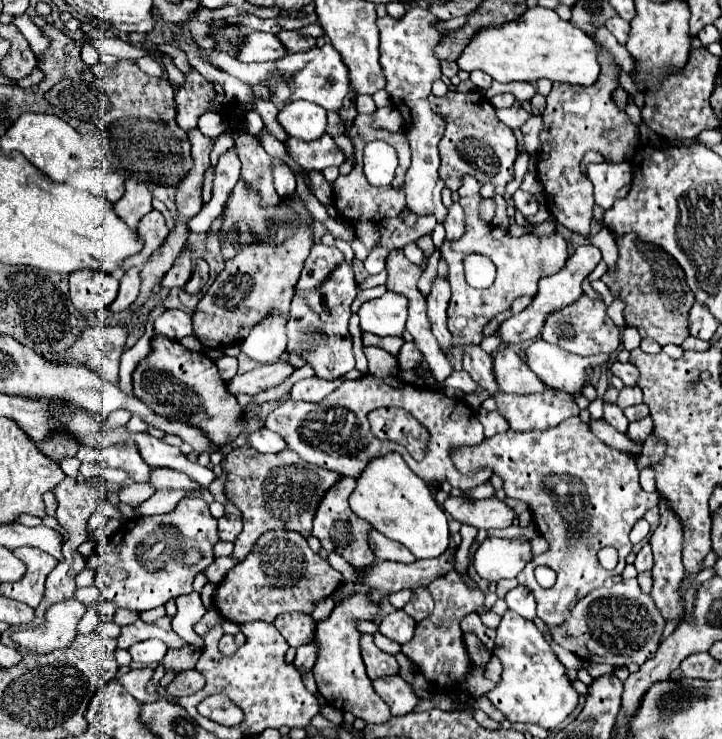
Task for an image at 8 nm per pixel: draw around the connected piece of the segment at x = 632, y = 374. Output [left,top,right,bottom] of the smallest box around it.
[611,361,639,385]

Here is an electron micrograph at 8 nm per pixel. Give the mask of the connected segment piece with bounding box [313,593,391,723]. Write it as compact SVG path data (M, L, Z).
M355 593L341 603L335 605L329 619L317 623L315 631L315 643L319 645L319 657L313 667L313 675L317 681L319 693L325 697L325 701L339 709L339 711L351 711L355 717L363 719L365 723L385 723L391 719L387 703L375 693L371 687L371 679L365 673L365 665L359 653L359 637L361 633L355 629L357 621L365 619L371 621L379 611L379 605L371 603L369 595Z

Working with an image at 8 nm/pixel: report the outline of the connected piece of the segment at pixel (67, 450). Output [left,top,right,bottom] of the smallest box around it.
[37,431,81,463]

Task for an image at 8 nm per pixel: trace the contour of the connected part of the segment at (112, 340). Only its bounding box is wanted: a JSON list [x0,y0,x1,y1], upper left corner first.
[47,325,129,383]

